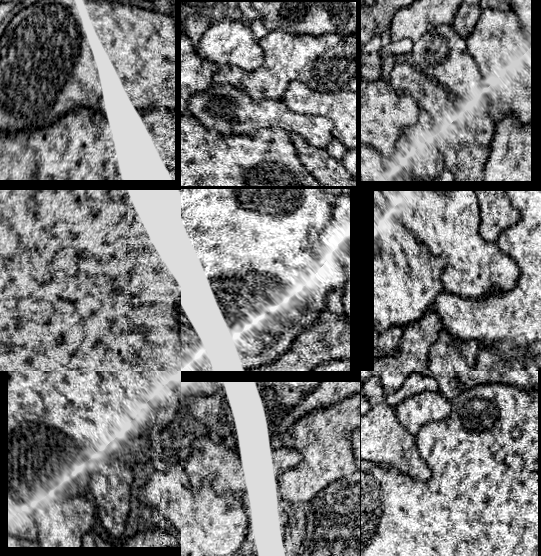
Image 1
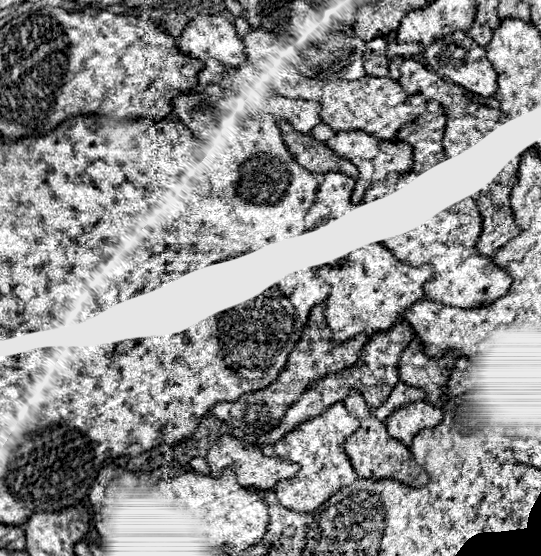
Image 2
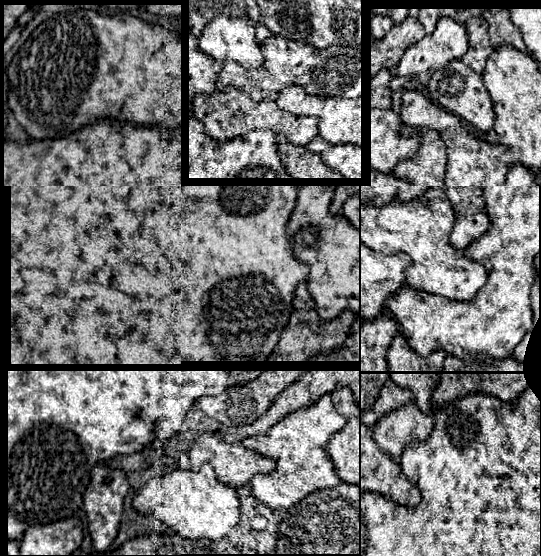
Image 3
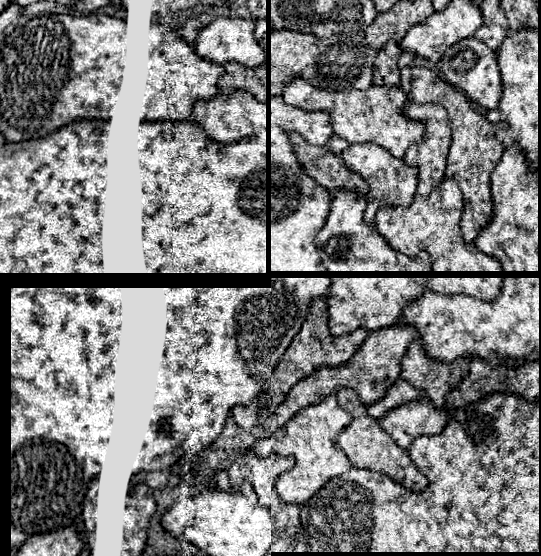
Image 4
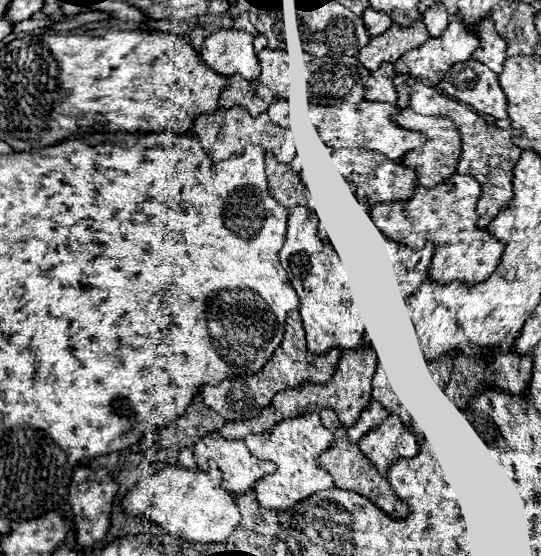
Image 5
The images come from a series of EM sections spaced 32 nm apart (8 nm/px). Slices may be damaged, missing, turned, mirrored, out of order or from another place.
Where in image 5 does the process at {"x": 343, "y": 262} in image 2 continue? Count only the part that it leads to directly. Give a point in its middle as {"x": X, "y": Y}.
{"x": 334, "y": 303}

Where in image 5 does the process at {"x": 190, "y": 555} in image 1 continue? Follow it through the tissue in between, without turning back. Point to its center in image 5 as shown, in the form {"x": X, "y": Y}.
{"x": 192, "y": 507}

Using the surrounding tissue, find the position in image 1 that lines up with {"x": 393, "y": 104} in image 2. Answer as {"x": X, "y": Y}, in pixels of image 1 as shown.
{"x": 388, "y": 115}

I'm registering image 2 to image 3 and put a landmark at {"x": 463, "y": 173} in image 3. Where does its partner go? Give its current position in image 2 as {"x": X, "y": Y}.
{"x": 460, "y": 137}

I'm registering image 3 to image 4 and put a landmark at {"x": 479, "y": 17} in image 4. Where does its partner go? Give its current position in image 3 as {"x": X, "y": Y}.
{"x": 464, "y": 42}

